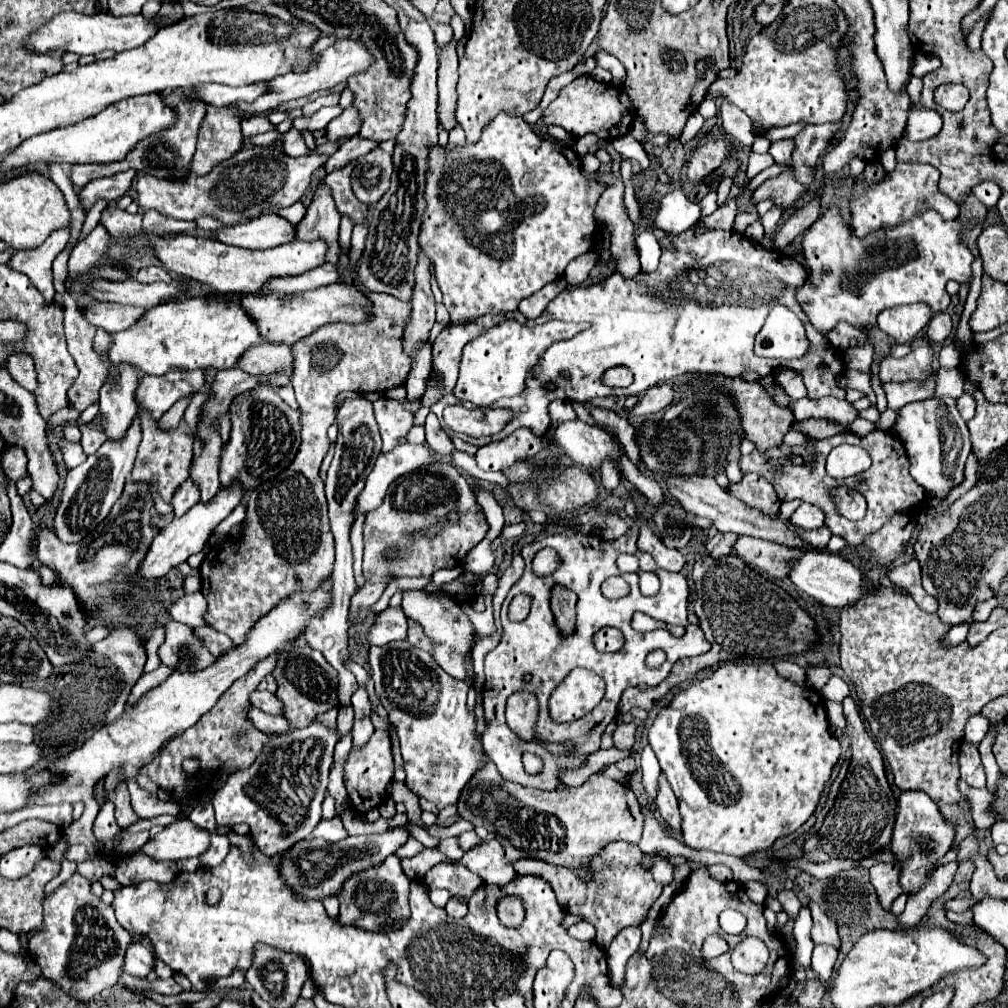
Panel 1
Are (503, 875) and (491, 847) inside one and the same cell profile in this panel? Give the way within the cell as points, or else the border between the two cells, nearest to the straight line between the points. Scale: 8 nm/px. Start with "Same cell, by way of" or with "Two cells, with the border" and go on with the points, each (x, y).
Same cell, by way of (495, 861)

